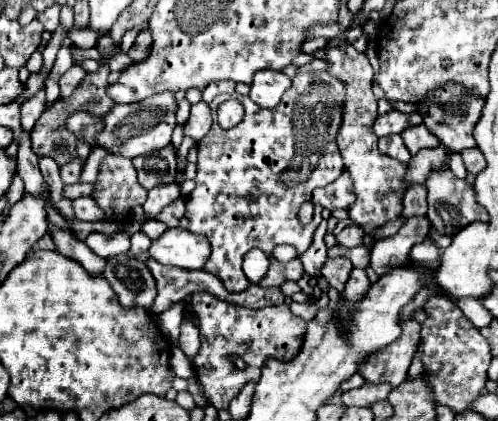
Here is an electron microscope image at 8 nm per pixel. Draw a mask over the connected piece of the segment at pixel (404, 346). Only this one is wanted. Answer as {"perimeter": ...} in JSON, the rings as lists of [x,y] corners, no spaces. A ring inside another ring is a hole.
{"perimeter":[[[402,321],[402,335],[396,343],[376,351],[364,363],[360,363],[360,375],[370,383],[390,383],[392,387],[400,385],[406,379],[410,361],[420,343],[420,323],[418,321]]]}

